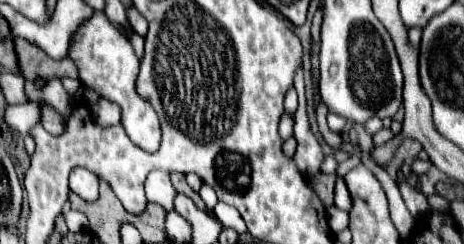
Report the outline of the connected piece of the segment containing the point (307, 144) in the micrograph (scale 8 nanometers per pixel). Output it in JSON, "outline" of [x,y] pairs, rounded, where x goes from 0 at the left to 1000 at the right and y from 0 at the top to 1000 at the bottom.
{"outline":[[[644,279],[636,311],[636,369],[644,385],[644,451],[636,467],[636,574],[640,574],[640,615],[636,615],[636,672],[640,689],[662,713],[688,713],[692,705],[692,664],[696,664],[696,615],[688,582],[679,574],[666,492],[662,492],[662,402],[657,402],[657,352],[653,352],[653,287]]]}

